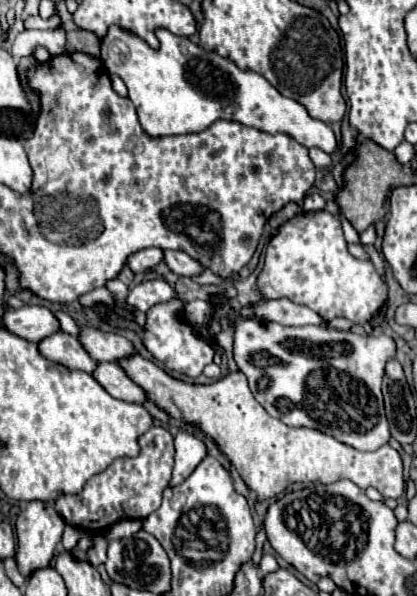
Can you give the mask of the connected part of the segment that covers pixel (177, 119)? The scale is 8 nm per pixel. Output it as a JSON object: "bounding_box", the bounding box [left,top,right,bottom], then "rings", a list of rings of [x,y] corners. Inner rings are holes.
{"bounding_box":[101,26,337,154],"rings":[[[109,26],[105,38],[101,38],[101,60],[111,74],[117,74],[125,82],[129,100],[135,104],[139,122],[149,136],[201,132],[215,120],[225,118],[269,134],[287,134],[305,148],[317,146],[327,154],[337,148],[335,134],[325,122],[311,118],[299,102],[281,96],[261,74],[239,70],[231,60],[215,52],[205,52],[199,44],[189,38],[179,38],[169,30],[159,28],[155,36],[159,48],[147,46],[143,38],[119,26]],[[113,42],[123,42],[129,48],[129,56],[113,56]]]}

